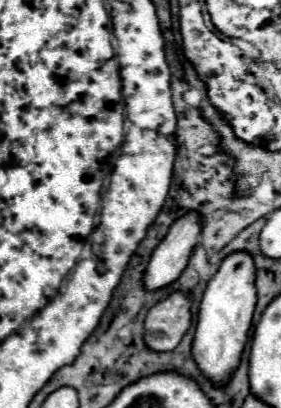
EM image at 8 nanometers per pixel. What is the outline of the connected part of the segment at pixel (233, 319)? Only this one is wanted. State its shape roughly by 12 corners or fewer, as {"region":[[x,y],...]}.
{"region":[[228,254],[200,302],[194,360],[214,384],[240,364],[256,266]]}

